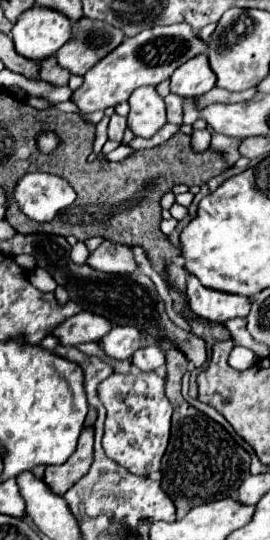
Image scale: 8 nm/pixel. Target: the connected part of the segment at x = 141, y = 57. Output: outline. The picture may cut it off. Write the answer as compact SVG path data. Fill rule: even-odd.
M174 23L166 27L150 27L134 37L124 39L122 45L118 45L108 57L104 57L100 63L96 63L86 75L84 85L74 91L72 101L84 111L104 111L108 107L116 107L132 95L134 89L142 85L158 85L164 79L170 79L170 73L184 65L188 59L206 53L208 43L198 37L196 31L190 29L186 23Z

